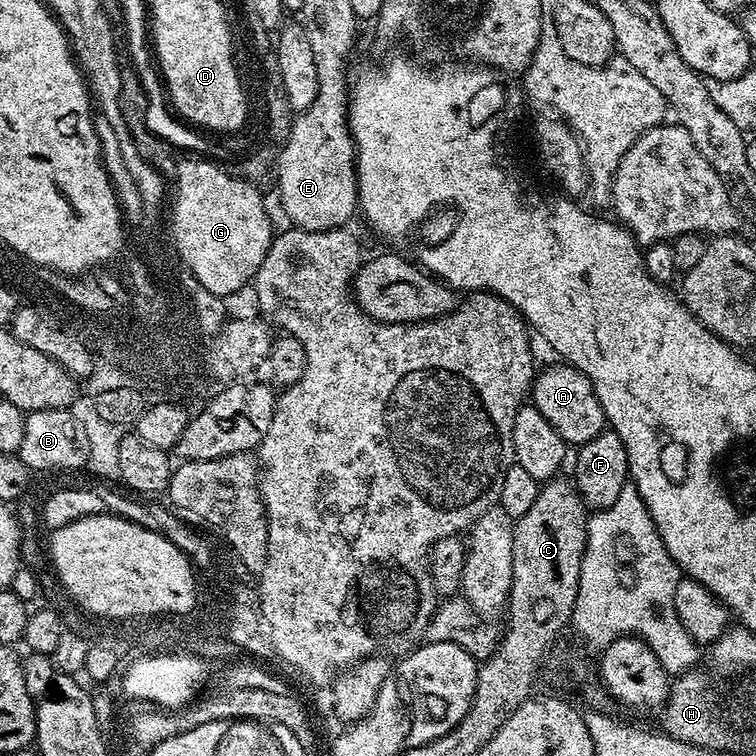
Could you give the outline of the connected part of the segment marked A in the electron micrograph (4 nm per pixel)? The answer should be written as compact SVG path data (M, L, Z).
M555 363L535 377L530 389L531 403L535 404L538 410L542 410L542 416L554 426L554 430L558 430L565 444L579 446L590 442L590 438L594 438L606 428L604 411L596 397L594 386L590 378L586 378L586 374L582 374L572 365Z

